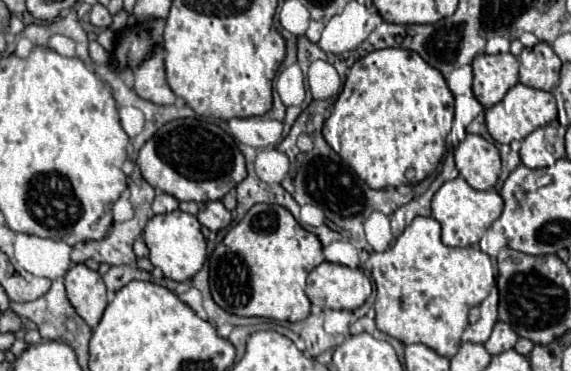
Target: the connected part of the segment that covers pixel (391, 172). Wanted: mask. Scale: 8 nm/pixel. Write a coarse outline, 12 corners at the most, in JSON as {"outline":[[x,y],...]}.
{"outline":[[418,53],[358,59],[324,123],[372,189],[436,171],[454,119]]}

